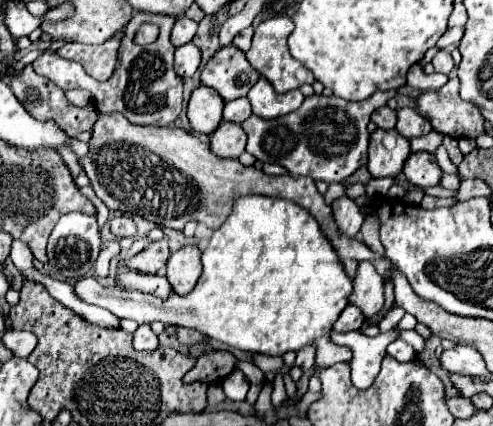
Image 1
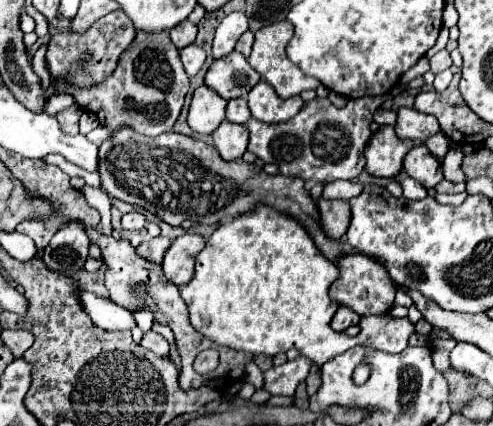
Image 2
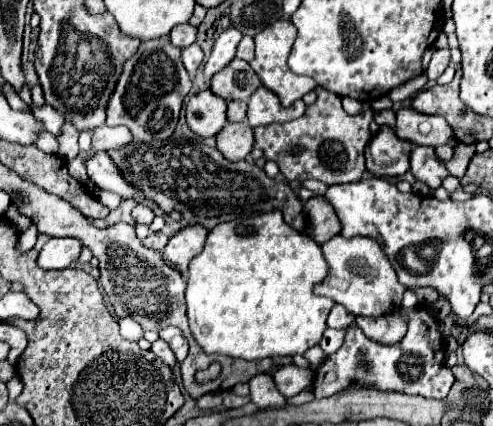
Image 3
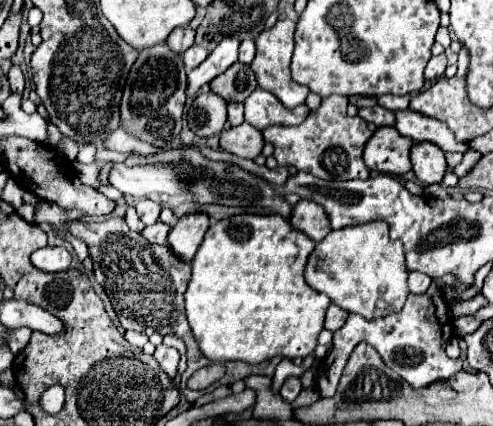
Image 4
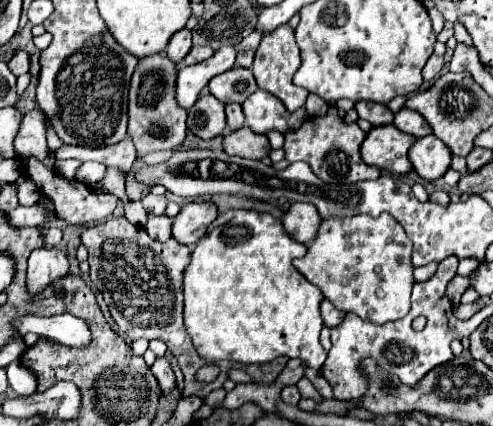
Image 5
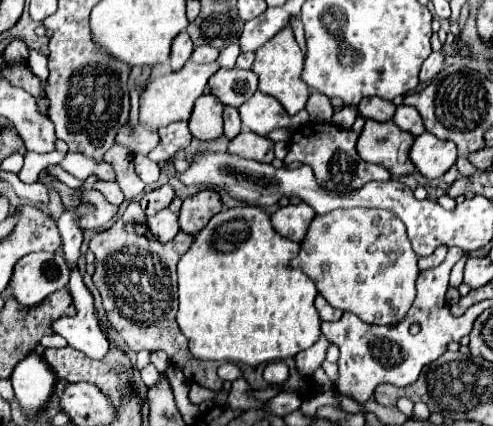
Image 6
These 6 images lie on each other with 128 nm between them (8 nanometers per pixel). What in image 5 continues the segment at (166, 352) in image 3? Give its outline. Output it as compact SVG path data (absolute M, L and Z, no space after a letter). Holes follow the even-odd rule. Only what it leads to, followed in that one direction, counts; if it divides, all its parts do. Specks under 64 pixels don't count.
M156 358L154 364L152 364L152 372L162 388L164 394L168 394L174 386L176 386L176 380L174 380L174 372L170 368L170 362L166 358Z

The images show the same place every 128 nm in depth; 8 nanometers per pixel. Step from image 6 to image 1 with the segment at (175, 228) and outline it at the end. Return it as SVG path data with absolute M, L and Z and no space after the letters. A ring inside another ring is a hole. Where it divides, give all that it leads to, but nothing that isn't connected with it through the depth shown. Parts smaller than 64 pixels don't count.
M160 240L160 242L150 242L146 250L142 250L140 254L136 254L134 258L130 258L126 262L128 268L132 268L134 272L146 272L146 274L158 274L166 262L168 262L170 250L168 250L168 240Z

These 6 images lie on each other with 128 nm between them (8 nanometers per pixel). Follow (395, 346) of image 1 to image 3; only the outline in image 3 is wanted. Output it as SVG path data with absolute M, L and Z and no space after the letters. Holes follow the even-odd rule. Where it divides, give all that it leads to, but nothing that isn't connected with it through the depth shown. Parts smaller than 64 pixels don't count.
M280 210L218 224L208 234L204 250L190 262L186 272L190 330L206 354L226 354L249 361L304 354L322 340L326 318L334 306L330 298L314 294L314 286L320 284L326 274L328 264L320 246L308 234L288 226ZM400 312L378 317L358 316L355 322L363 329L366 338L376 340L380 344L395 344L398 340L402 340L402 336L408 330L408 322Z

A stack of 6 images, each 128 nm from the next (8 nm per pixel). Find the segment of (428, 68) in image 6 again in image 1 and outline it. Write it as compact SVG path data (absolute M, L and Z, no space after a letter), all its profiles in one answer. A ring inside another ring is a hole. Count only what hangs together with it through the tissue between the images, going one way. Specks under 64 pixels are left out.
M438 50L432 64L434 64L436 72L442 72L442 74L450 74L450 70L454 68L454 60L452 60L450 52L446 52L446 50Z

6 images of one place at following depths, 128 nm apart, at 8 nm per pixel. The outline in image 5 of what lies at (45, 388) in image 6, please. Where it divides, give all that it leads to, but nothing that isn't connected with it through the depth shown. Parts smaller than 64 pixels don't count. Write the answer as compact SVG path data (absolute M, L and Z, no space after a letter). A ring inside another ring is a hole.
M18 360L12 362L8 368L8 382L16 394L34 394L36 392L36 376L24 368Z

